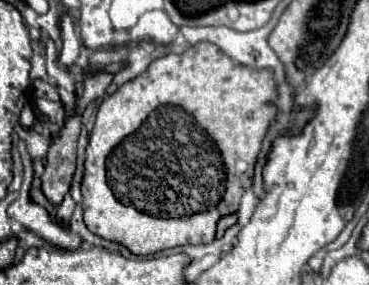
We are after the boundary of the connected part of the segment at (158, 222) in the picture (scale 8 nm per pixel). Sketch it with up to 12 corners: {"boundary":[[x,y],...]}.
{"boundary":[[214,44],[106,98],[92,234],[206,244],[252,188],[270,68]]}

